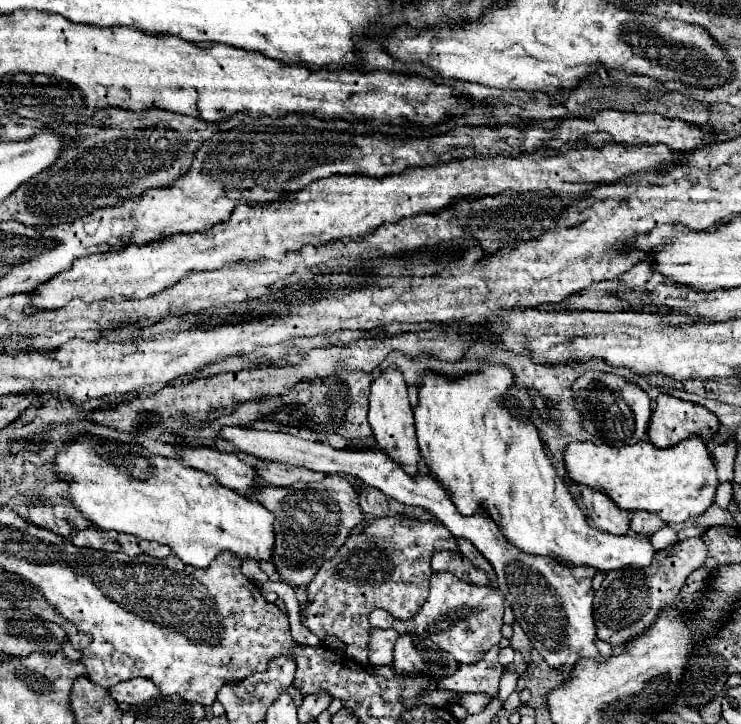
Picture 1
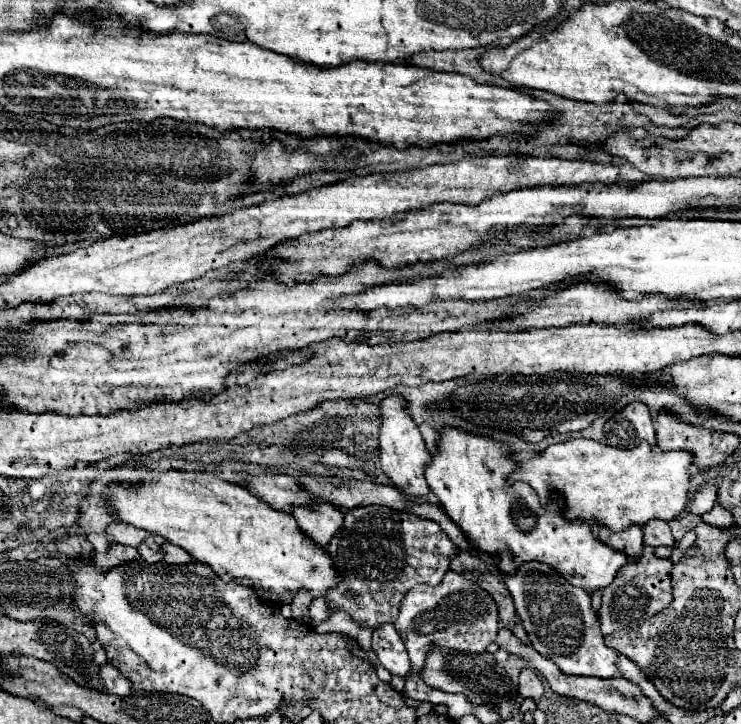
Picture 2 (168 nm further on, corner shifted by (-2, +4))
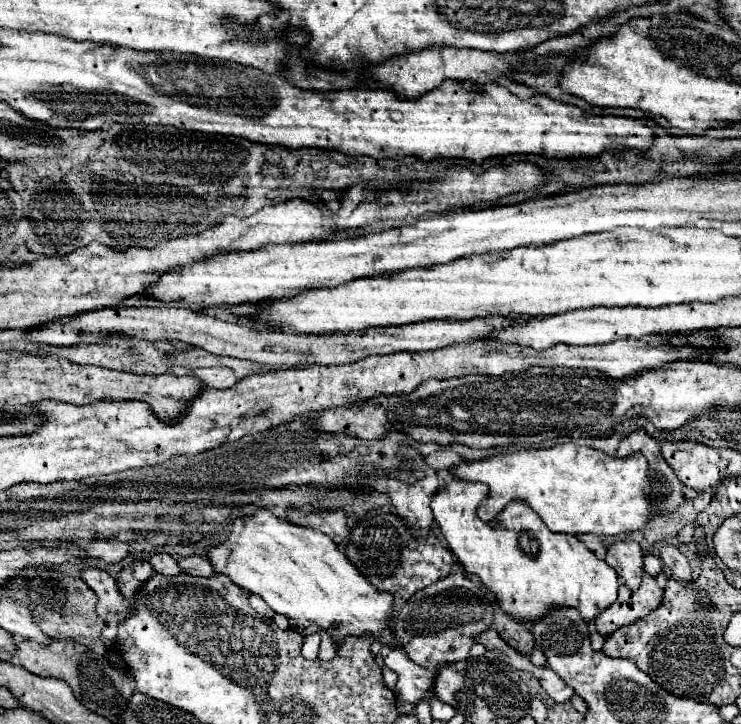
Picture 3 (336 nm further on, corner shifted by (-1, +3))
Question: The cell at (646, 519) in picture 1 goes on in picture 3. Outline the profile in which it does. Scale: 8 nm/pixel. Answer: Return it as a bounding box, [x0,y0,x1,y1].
[659,543,691,583]

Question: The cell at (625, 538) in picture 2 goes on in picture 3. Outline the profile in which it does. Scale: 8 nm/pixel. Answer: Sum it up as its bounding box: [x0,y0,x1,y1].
[605,539,643,591]

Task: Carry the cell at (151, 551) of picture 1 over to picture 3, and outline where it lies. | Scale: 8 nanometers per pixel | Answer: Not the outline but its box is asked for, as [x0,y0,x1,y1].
[177,555,215,577]

